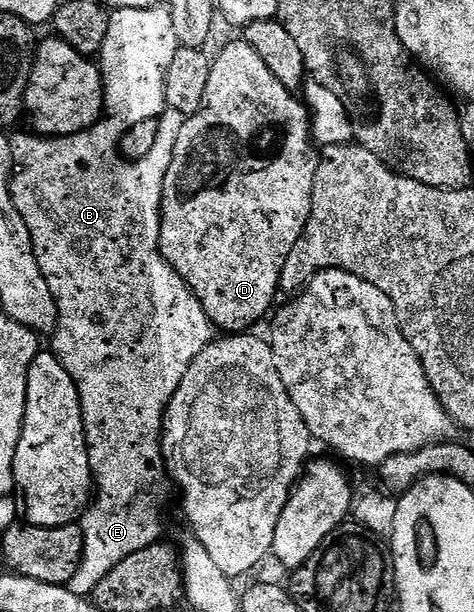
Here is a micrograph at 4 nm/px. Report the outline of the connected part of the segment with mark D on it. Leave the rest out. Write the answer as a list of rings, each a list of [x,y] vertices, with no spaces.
[[[242,39],[232,41],[224,50],[221,51],[217,57],[214,57],[212,66],[210,67],[210,83],[206,85],[206,95],[204,96],[204,108],[193,117],[187,118],[183,122],[184,126],[176,133],[176,146],[172,149],[172,157],[167,158],[166,168],[163,170],[164,186],[162,187],[162,203],[160,204],[160,253],[162,256],[168,258],[168,266],[173,269],[188,284],[188,289],[198,299],[198,303],[202,303],[202,311],[206,311],[206,315],[212,320],[213,326],[217,330],[221,329],[221,334],[224,335],[244,335],[249,332],[251,325],[256,325],[264,316],[267,318],[273,312],[274,304],[272,300],[275,299],[276,293],[281,290],[280,280],[282,279],[282,271],[286,267],[286,259],[290,259],[290,251],[294,251],[294,243],[298,243],[298,239],[302,235],[302,231],[306,227],[308,217],[312,213],[312,198],[315,194],[314,175],[316,174],[316,167],[318,164],[318,153],[314,148],[312,140],[312,130],[310,128],[310,113],[306,108],[305,102],[299,96],[294,95],[293,90],[282,87],[282,83],[278,83],[278,79],[274,79],[274,74],[270,72],[270,67],[266,67],[266,63],[262,63],[262,58],[258,56],[258,51],[254,51],[254,47],[250,47]]]

